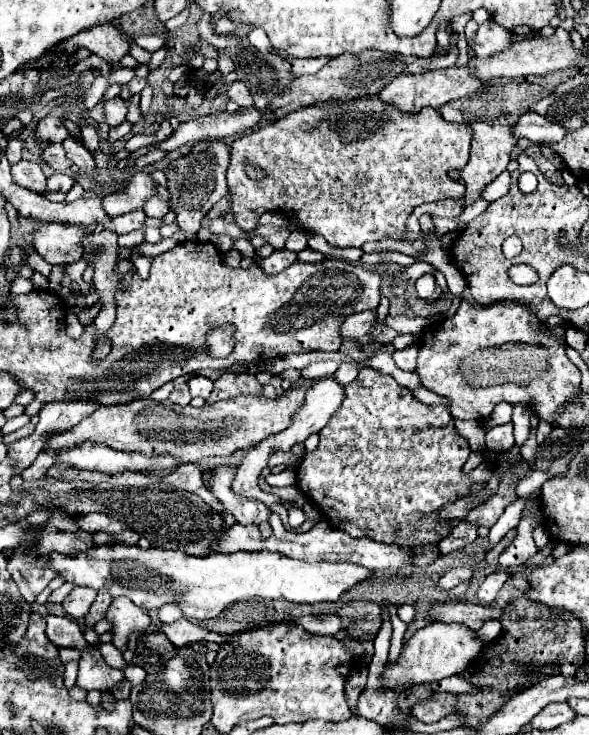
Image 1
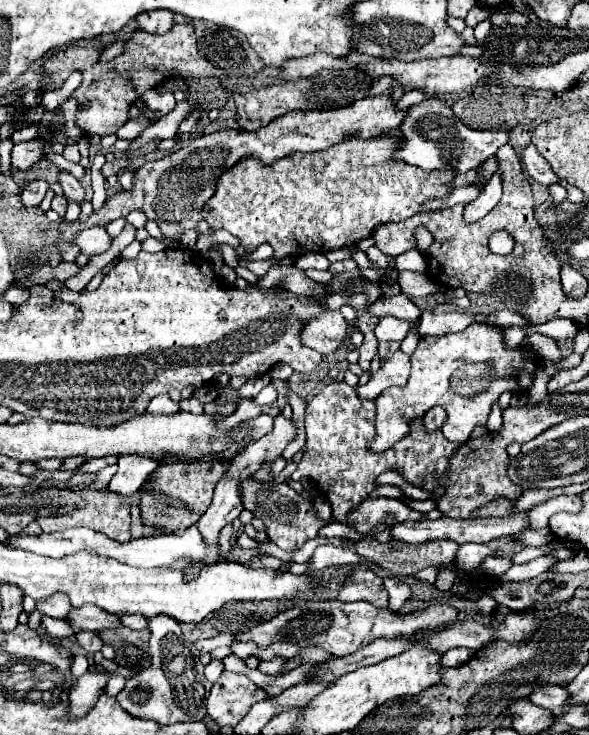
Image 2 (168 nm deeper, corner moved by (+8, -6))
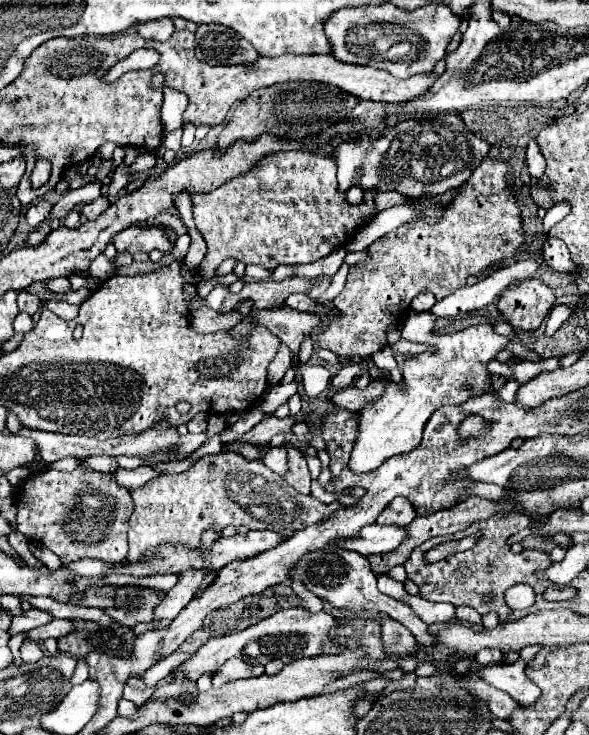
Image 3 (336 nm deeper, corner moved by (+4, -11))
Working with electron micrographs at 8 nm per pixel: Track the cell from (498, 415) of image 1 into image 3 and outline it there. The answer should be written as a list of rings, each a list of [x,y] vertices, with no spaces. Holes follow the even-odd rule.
[[[509,379],[508,382],[498,391],[500,399],[508,403],[515,403],[516,392],[518,391],[519,384],[513,380]]]

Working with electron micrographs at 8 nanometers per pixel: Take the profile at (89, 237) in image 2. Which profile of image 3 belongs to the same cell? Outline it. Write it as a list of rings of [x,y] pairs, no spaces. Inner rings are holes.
[[[130,226],[124,232],[118,232],[114,236],[116,250],[128,250],[130,254],[136,252],[152,252],[160,250],[162,254],[170,254],[174,248],[174,242],[166,236],[162,228],[142,228],[142,226]]]

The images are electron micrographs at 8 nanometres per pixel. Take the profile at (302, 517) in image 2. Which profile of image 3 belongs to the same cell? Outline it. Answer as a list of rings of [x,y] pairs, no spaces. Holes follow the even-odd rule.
[[[220,452],[212,456],[202,456],[186,472],[160,476],[136,488],[132,492],[132,500],[134,500],[134,512],[130,516],[130,528],[128,528],[128,546],[130,546],[128,562],[140,560],[140,556],[144,556],[148,548],[156,544],[164,544],[164,542],[192,544],[192,548],[198,548],[202,544],[202,532],[208,528],[222,532],[226,526],[248,526],[250,530],[296,532],[300,528],[306,528],[308,524],[316,524],[316,520],[322,520],[324,516],[328,516],[328,512],[342,508],[338,502],[324,504],[316,500],[314,496],[298,494],[292,486],[288,486],[282,480],[282,476],[266,468],[260,460],[246,460],[236,452]]]

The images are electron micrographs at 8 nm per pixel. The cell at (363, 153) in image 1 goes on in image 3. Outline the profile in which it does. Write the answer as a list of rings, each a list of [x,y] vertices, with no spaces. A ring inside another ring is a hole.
[[[290,150],[272,152],[258,160],[248,172],[220,184],[212,192],[192,194],[194,222],[208,244],[208,254],[200,264],[200,276],[210,280],[216,268],[226,260],[244,260],[244,264],[260,264],[274,270],[276,264],[304,264],[328,256],[334,248],[344,244],[358,228],[362,228],[374,212],[374,192],[364,192],[364,204],[350,206],[336,190],[336,164],[330,156],[314,152]]]

